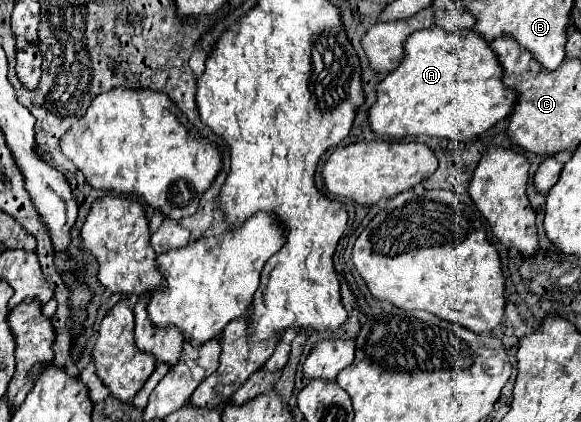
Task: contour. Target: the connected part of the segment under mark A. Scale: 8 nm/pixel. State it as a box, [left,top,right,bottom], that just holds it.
[367,26,515,140]

